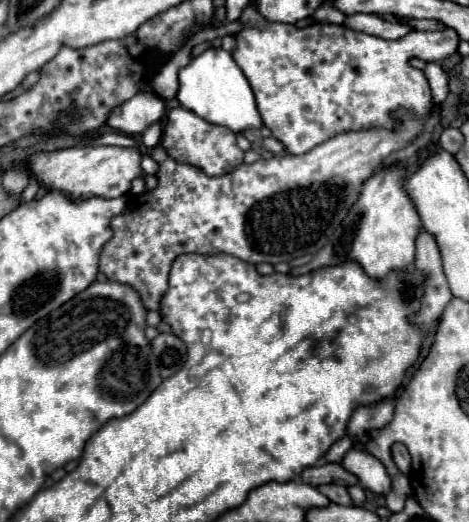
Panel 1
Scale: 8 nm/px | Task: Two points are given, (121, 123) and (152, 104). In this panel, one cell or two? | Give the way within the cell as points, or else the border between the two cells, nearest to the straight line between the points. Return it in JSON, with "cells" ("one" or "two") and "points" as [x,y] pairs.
{"cells":"one","points":[[124,123],[129,115]]}

